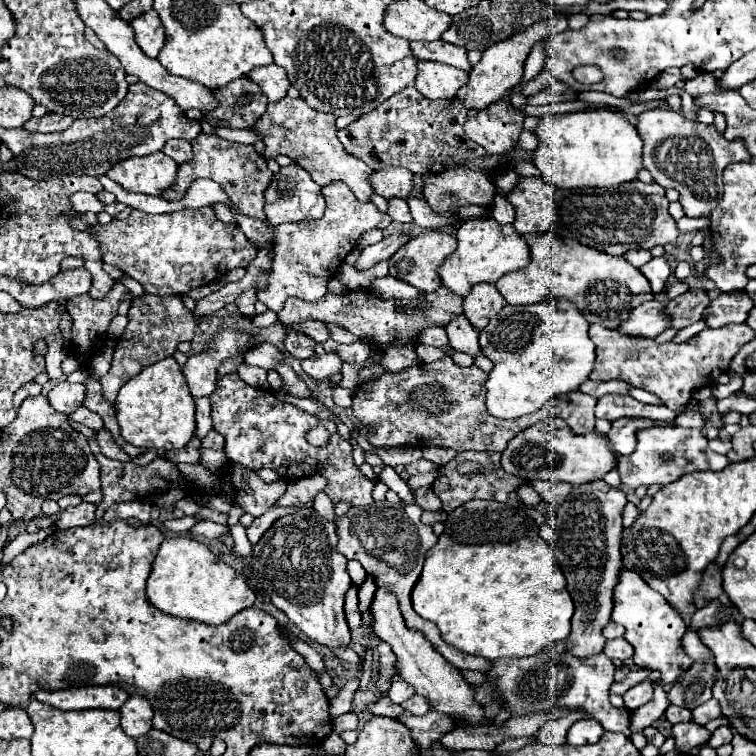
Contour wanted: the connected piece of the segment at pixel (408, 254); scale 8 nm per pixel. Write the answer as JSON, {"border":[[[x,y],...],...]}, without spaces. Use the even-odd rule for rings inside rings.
{"border":[[[428,230],[422,232],[420,236],[414,236],[412,242],[408,242],[408,246],[404,246],[404,250],[398,250],[388,262],[390,262],[390,274],[394,278],[400,278],[412,286],[416,286],[422,292],[434,292],[442,286],[438,268],[440,264],[444,264],[444,260],[456,250],[456,238],[448,232],[442,230]]]}

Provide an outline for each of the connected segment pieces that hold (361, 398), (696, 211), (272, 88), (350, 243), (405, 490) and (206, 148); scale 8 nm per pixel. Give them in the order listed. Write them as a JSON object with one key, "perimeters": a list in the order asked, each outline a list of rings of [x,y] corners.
{"perimeters":[[[[444,356],[436,362],[424,364],[418,362],[416,366],[410,366],[402,372],[384,372],[380,378],[368,380],[360,384],[354,392],[354,416],[372,428],[372,436],[368,438],[370,444],[374,446],[384,446],[384,448],[394,448],[394,446],[442,446],[442,448],[452,448],[456,452],[466,452],[466,450],[492,450],[492,452],[502,452],[508,442],[522,432],[524,428],[530,428],[532,424],[552,416],[558,412],[554,406],[564,406],[562,402],[550,402],[544,408],[540,408],[534,414],[526,414],[516,420],[500,420],[492,418],[484,410],[484,382],[486,382],[486,372],[480,370],[476,364],[462,368],[454,364],[450,356]]],[[[648,110],[638,118],[636,130],[644,140],[644,168],[662,188],[680,192],[680,204],[690,218],[710,216],[722,198],[722,170],[740,160],[748,160],[750,152],[742,138],[726,140],[714,124],[686,120],[672,110]]],[[[276,64],[256,66],[248,76],[262,88],[262,92],[268,98],[268,102],[278,102],[280,98],[284,98],[286,90],[290,86],[284,68],[280,68]]],[[[340,180],[324,186],[322,194],[326,198],[326,210],[320,220],[276,226],[272,272],[268,286],[258,290],[258,300],[274,312],[280,312],[282,304],[290,296],[298,296],[308,302],[320,300],[326,292],[328,280],[336,274],[348,252],[354,250],[358,238],[370,228],[384,229],[392,222],[390,216],[378,212],[372,202],[358,202],[352,190]]],[[[384,466],[382,474],[380,474],[380,480],[382,480],[390,490],[394,490],[406,504],[412,504],[412,502],[414,502],[414,494],[410,492],[408,484],[398,476],[398,472],[396,472],[392,466]]],[[[200,134],[196,140],[192,140],[192,150],[194,150],[194,158],[186,164],[178,166],[176,182],[170,188],[162,190],[160,196],[164,200],[168,200],[168,202],[182,200],[184,194],[188,192],[192,180],[210,178],[210,180],[220,184],[220,188],[226,192],[226,196],[232,200],[232,204],[238,208],[240,214],[244,214],[248,218],[256,218],[256,220],[266,220],[264,192],[272,182],[272,172],[268,170],[266,160],[254,150],[254,146],[230,142],[230,140],[224,140],[220,136]]]]}

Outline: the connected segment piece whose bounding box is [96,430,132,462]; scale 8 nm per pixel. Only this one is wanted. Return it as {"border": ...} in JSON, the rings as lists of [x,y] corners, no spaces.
{"border":[[[100,430],[100,432],[96,434],[96,440],[98,440],[100,452],[104,452],[104,456],[116,458],[116,460],[122,460],[122,462],[132,460],[132,458],[130,458],[126,452],[122,452],[122,448],[116,444],[116,440],[114,440],[114,436],[112,436],[110,430]]]}

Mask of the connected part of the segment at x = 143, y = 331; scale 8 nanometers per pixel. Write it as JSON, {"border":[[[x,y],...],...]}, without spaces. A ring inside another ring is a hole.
{"border":[[[142,294],[138,298],[132,298],[130,310],[128,310],[128,326],[118,338],[118,344],[114,348],[112,366],[104,378],[100,378],[102,384],[102,396],[114,404],[118,390],[134,378],[144,366],[154,364],[166,356],[172,356],[176,352],[176,346],[180,342],[190,342],[196,328],[194,314],[182,304],[180,296],[154,296],[154,294]]]}

